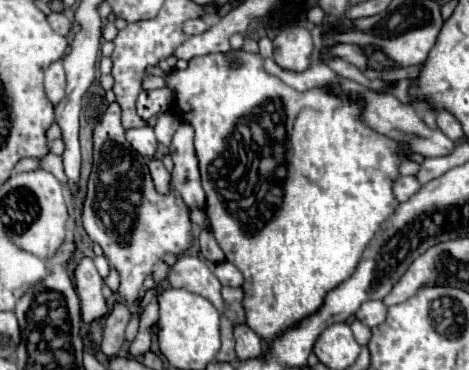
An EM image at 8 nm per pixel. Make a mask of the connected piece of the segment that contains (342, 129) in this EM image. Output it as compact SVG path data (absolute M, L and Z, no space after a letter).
M233 50L233 52L229 52L229 56L237 58L237 66L231 66L227 62L225 54L207 54L207 56L191 58L187 70L175 70L169 74L167 86L175 90L175 112L195 128L195 150L197 150L197 158L199 158L203 190L207 194L205 212L211 222L209 224L211 232L213 232L217 244L221 246L221 250L225 252L227 262L235 264L245 278L245 282L243 282L243 290L245 290L243 306L245 306L245 314L247 314L245 324L251 330L255 330L255 334L259 334L261 338L273 340L283 330L295 326L305 316L317 312L317 308L323 304L325 294L353 274L369 240L379 232L381 224L385 220L389 220L389 216L399 208L399 200L393 194L393 186L401 178L399 166L409 160L411 150L403 148L401 142L397 142L389 136L381 136L377 130L369 128L363 122L365 102L361 98L351 98L347 94L333 94L331 88L327 88L327 86L313 88L313 90L302 93L297 92L295 88L283 84L279 78L267 74L263 68L261 56L247 54L241 50Z

